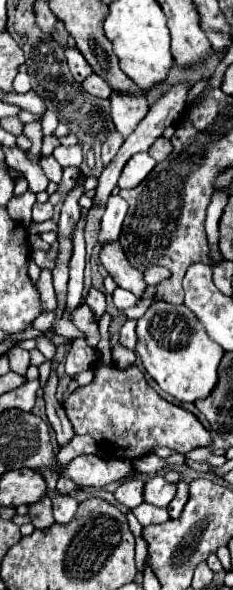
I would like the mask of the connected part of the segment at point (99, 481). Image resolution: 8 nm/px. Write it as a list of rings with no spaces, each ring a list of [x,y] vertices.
[[[97,455],[75,457],[67,467],[65,475],[79,487],[105,487],[113,481],[119,481],[127,475],[133,475],[135,469],[127,459],[101,459]]]

